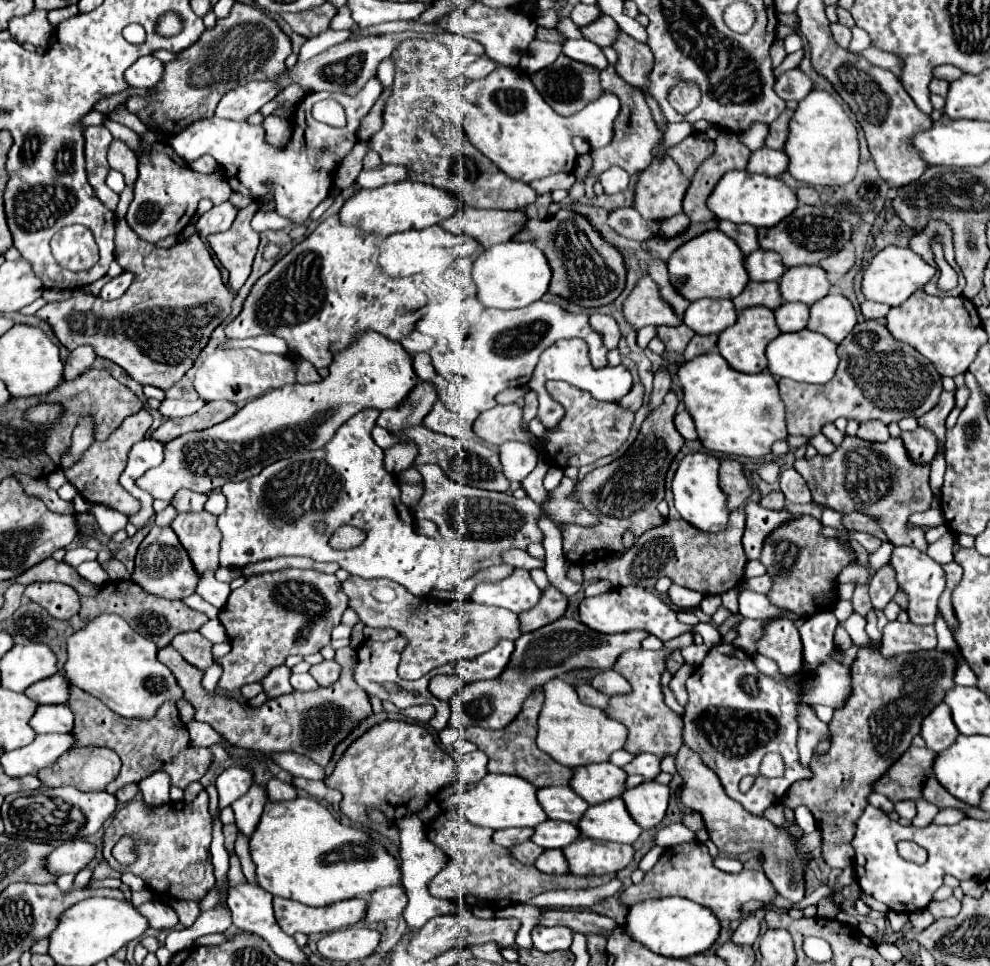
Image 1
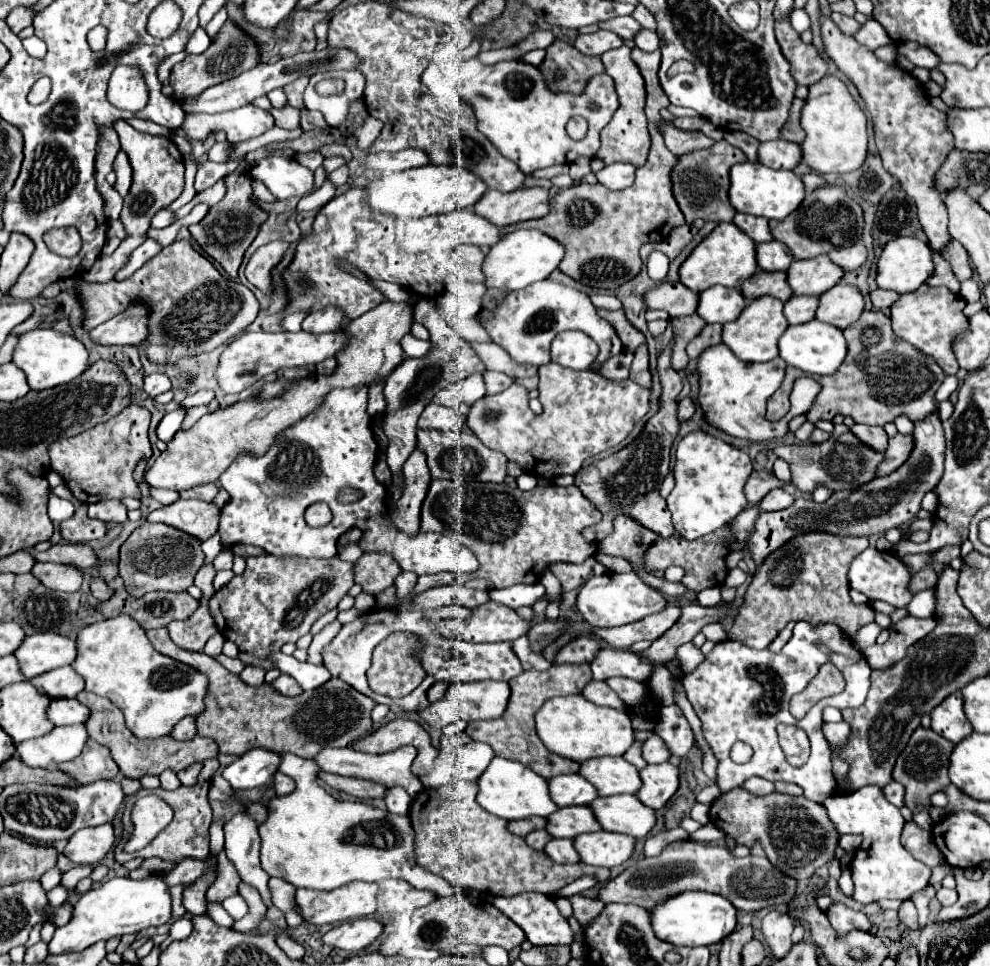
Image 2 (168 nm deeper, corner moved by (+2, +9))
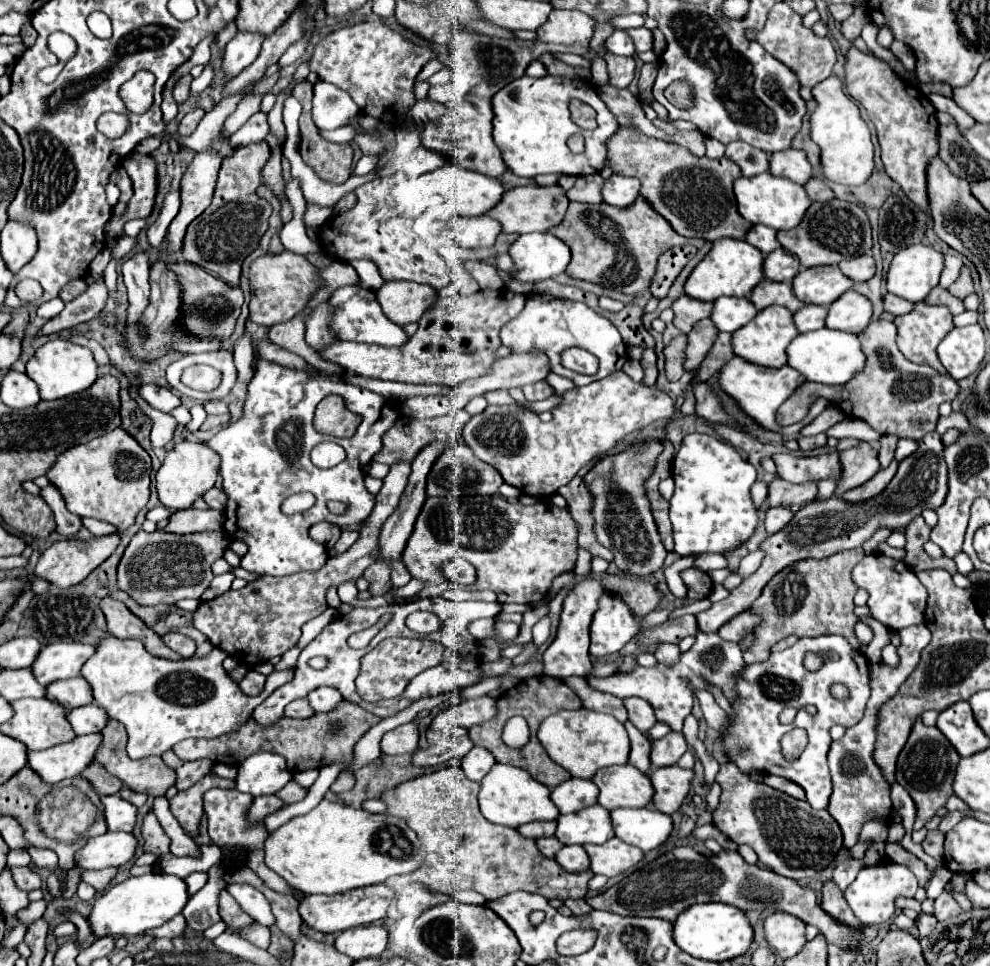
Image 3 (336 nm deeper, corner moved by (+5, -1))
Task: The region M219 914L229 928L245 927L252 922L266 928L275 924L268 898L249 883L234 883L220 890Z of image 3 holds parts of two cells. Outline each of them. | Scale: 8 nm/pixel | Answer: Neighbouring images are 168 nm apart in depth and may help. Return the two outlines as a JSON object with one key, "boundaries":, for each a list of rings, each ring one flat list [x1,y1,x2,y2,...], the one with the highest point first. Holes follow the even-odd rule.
{"boundaries":[[[234,883,225,886,230,895,234,897,239,907,250,915,253,922,257,922,266,928,275,924,274,914,272,914,271,905,268,898,262,894,254,885,249,883]],[[224,887,219,894,219,914,221,920,226,921,229,928,240,928,250,925,253,922,250,915,247,915,239,903,235,902,234,897]]]}

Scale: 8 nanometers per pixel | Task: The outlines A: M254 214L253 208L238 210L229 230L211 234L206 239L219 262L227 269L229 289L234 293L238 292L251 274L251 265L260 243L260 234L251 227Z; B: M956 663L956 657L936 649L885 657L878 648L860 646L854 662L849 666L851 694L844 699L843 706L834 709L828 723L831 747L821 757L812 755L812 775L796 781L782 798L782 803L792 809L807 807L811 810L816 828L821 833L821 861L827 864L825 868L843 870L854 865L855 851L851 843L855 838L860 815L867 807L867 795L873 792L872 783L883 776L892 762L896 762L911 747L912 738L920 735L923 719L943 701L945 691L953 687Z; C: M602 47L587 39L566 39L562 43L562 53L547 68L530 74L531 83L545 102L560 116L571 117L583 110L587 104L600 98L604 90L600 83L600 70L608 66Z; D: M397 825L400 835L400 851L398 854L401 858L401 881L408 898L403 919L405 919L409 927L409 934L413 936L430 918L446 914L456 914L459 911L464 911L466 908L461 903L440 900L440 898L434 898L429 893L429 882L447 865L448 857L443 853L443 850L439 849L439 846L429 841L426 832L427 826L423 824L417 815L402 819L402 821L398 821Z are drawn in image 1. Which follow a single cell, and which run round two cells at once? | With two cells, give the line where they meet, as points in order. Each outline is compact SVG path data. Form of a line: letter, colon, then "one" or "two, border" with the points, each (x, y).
A: one
B: one
C: two, border (561, 53), (576, 61), (593, 65), (599, 70)
D: one

